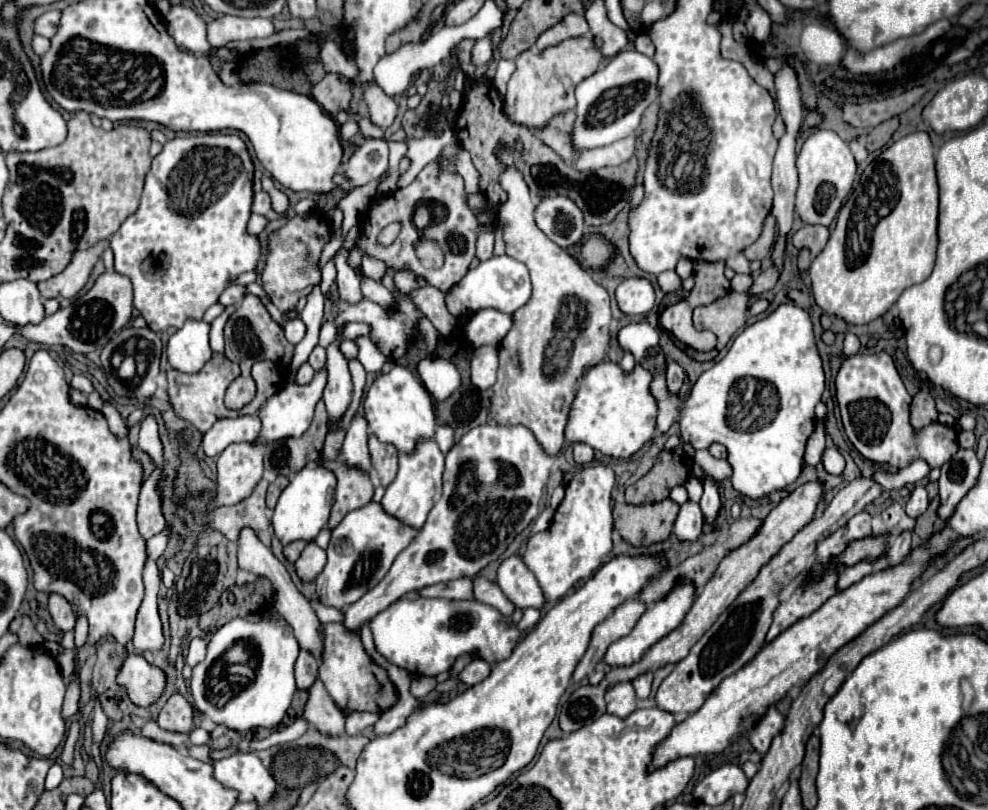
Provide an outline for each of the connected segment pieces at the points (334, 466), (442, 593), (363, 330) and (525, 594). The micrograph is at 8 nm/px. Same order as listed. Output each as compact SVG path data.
M320 459L320 465L334 471L338 485L336 485L336 501L332 507L332 515L328 519L328 529L332 531L348 511L358 509L366 503L372 501L374 495L374 483L368 475L368 471L362 469L350 469L342 465L340 461L330 461L330 459Z
M454 579L436 583L418 591L422 597L444 597L444 599L472 599L472 579Z
M348 323L342 335L346 339L354 339L354 337L360 337L360 335L368 335L368 331L370 331L370 327L364 325L364 323Z
M510 555L500 563L496 583L516 607L544 607L544 595L540 591L540 585L518 555Z

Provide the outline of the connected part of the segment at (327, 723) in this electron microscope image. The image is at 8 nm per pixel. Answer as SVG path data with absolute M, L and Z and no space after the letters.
M316 679L316 683L310 687L304 719L326 737L340 737L346 731L346 713L334 703L334 699L330 699L320 679Z

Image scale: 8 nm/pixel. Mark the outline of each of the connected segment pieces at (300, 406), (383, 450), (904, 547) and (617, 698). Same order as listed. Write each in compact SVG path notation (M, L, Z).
M322 369L320 373L314 375L314 379L308 385L294 385L288 383L282 387L282 391L278 391L278 395L272 395L262 407L260 407L260 421L262 421L262 429L258 433L258 437L252 443L258 445L266 445L270 441L278 441L278 439L288 439L288 437L300 437L312 423L312 415L314 415L314 407L322 397L326 385L326 369Z
M370 435L368 445L370 445L372 467L376 469L382 485L388 487L394 481L394 475L398 473L398 449L394 445L378 441L374 435Z
M904 531L900 537L896 537L896 541L892 543L892 547L886 553L886 561L890 567L900 565L906 559L906 555L910 553L910 537L912 537L910 531Z
M620 683L606 691L606 705L608 713L620 719L626 719L636 709L636 695L632 683Z

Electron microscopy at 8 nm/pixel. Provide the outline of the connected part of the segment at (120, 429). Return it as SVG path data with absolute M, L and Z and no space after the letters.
M104 401L104 405L102 405L102 415L106 417L106 421L108 421L108 425L110 425L110 429L112 429L114 435L118 435L118 437L126 437L126 435L128 435L128 429L126 429L126 425L124 425L124 419L120 417L118 409L116 409L110 401Z

